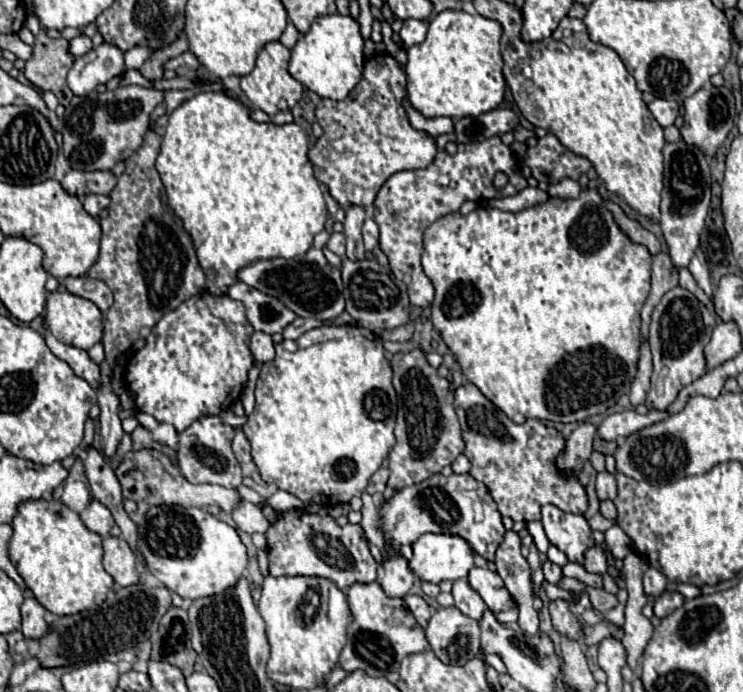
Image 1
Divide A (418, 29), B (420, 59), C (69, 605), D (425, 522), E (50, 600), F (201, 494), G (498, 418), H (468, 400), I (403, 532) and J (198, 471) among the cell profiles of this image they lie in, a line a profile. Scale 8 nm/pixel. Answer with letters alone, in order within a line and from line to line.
A
B
C E
D I
F
G H
J

